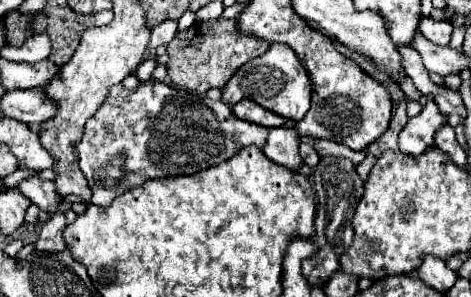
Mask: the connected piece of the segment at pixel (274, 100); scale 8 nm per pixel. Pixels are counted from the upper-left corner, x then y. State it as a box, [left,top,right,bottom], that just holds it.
[221,44,313,122]

